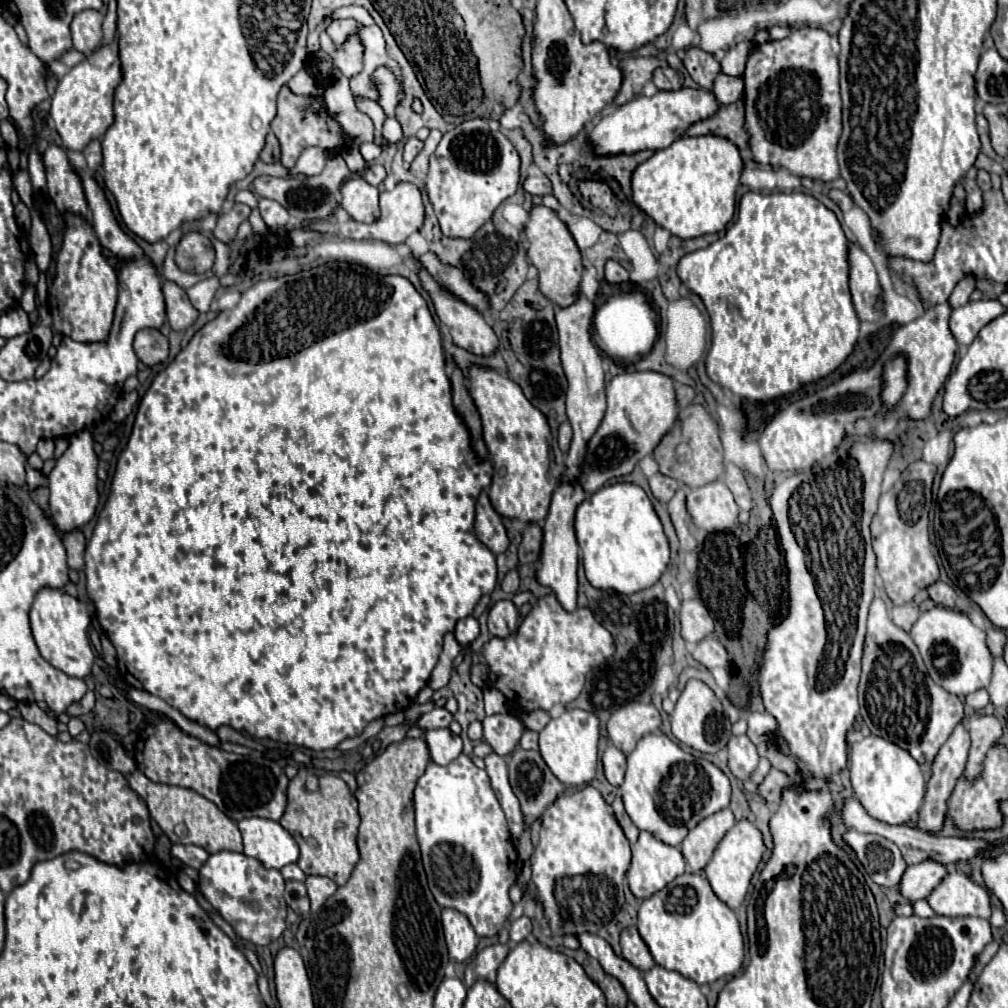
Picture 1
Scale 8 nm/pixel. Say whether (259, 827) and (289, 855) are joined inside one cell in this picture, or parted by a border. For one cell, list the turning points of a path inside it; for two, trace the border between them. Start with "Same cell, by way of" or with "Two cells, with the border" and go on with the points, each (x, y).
Same cell, by way of (267, 833), (277, 845)

